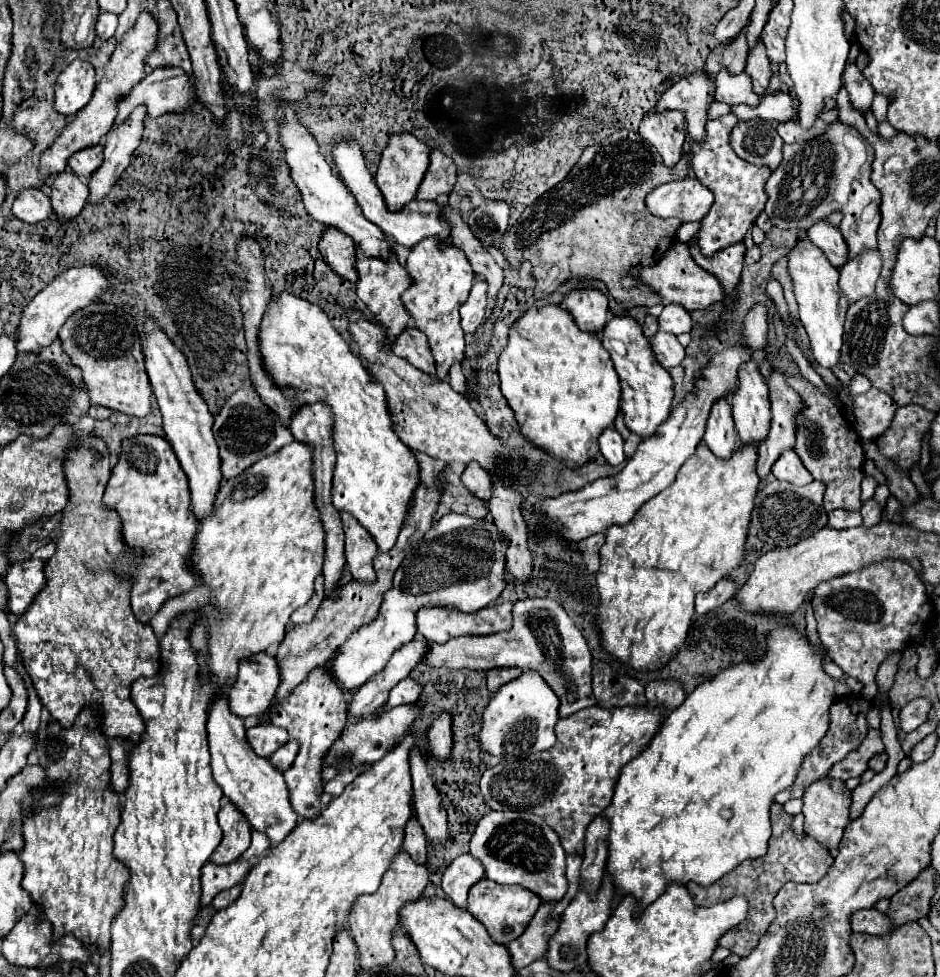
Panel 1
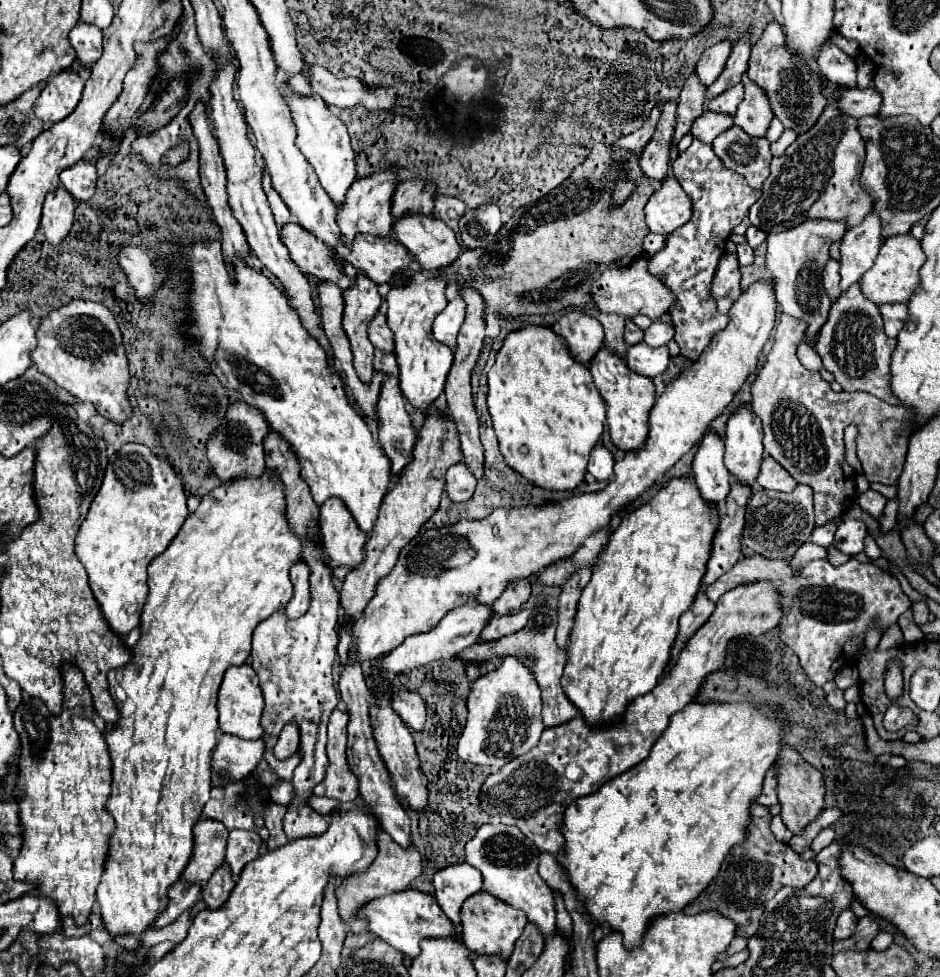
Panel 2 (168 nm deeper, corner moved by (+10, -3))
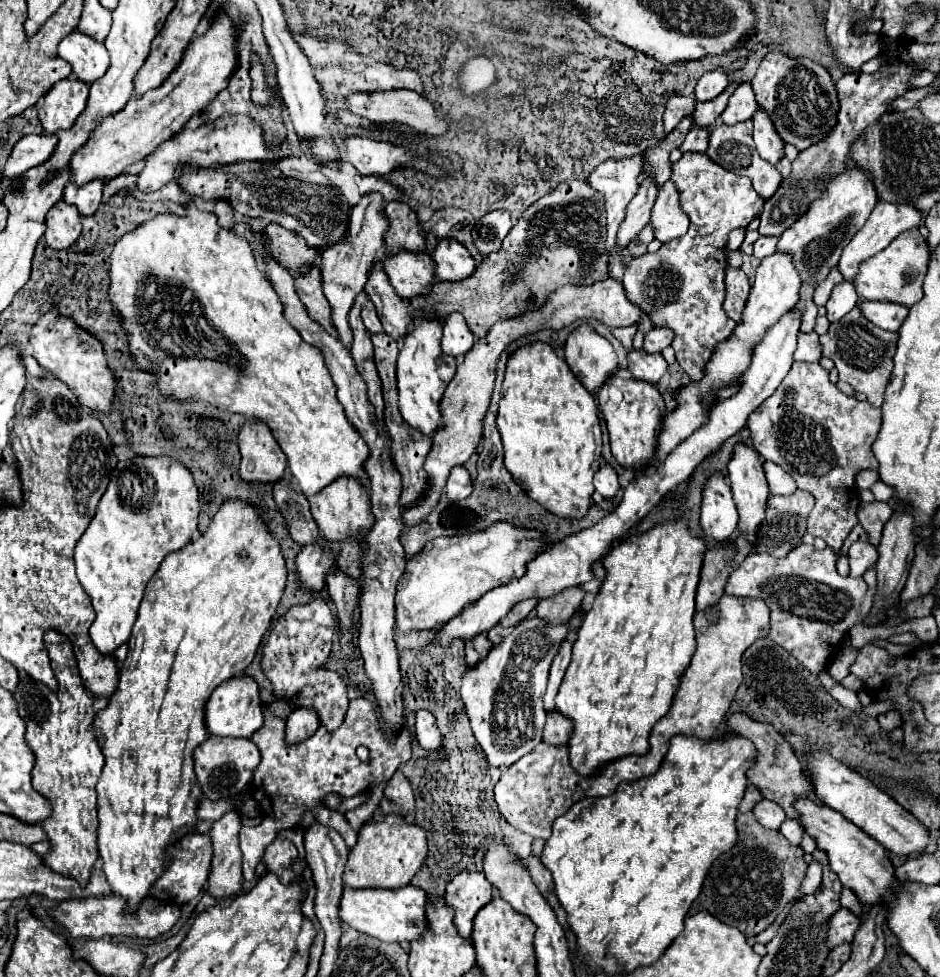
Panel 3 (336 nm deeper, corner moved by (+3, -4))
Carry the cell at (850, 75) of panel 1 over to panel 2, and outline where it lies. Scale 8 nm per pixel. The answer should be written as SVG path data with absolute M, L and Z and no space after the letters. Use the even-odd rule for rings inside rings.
M825 42L825 46L819 50L817 64L831 84L847 86L847 88L857 86L857 82L855 82L857 66L855 66L853 56L847 56L833 42Z

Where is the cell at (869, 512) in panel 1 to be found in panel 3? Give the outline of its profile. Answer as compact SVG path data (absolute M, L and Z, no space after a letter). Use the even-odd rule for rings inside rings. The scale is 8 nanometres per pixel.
M856 541L852 543L850 551L850 577L860 577L864 575L864 571L876 563L878 559L878 551L874 545L870 545L868 541Z

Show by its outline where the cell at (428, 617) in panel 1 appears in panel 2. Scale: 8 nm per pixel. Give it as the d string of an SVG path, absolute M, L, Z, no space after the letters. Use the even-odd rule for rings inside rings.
M526 608L514 614L507 614L503 618L497 618L497 616L491 618L491 622L481 632L481 640L483 642L493 642L493 640L499 640L503 636L515 634L517 630L521 630L528 623L532 612L533 609Z

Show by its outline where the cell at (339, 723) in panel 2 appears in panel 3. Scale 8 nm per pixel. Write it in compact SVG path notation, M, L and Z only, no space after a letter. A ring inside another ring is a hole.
M352 699L350 707L346 711L344 723L338 727L338 731L328 733L324 727L318 727L318 731L298 745L286 745L284 741L284 719L276 719L264 709L264 727L258 729L252 735L252 741L258 745L262 753L262 761L254 771L254 783L252 783L252 797L261 806L264 806L264 819L258 827L242 827L240 829L240 849L242 849L242 869L244 879L252 881L256 877L256 867L264 857L266 847L274 841L278 829L290 829L296 827L300 817L306 811L316 813L318 821L326 827L336 829L348 847L354 847L358 833L348 825L342 813L334 813L328 807L320 803L320 799L332 791L344 795L344 797L356 797L370 791L374 785L386 783L392 773L398 769L400 763L410 759L410 731L404 727L394 739L386 739L384 731L378 725L378 717L374 711L374 705L368 699ZM366 745L370 749L370 761L360 761L356 757L356 747Z

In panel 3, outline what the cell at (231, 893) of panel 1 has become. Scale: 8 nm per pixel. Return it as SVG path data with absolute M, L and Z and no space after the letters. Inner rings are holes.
M236 811L226 813L222 819L214 821L210 829L214 857L208 879L208 893L214 899L228 899L242 891L242 853L238 847L238 831L242 823Z

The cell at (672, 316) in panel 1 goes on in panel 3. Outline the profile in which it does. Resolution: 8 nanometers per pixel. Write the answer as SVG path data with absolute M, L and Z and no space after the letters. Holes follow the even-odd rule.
M654 327L650 333L644 337L644 351L646 353L660 353L674 341L674 333L664 327Z

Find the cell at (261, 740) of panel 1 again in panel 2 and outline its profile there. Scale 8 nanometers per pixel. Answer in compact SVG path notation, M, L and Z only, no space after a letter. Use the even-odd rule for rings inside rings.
M223 734L211 754L211 786L241 782L253 774L263 758L265 742Z

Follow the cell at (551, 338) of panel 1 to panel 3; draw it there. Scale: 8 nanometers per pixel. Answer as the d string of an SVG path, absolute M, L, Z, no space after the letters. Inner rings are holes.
M530 343L510 353L506 361L506 375L496 421L504 445L504 467L534 501L542 503L554 515L580 519L592 505L594 487L606 499L614 497L620 487L612 465L606 463L598 469L602 451L602 427L598 413L600 409L596 405L596 397L590 395L590 391L586 391L578 379L574 379L570 367L566 367L566 361L560 359L552 347L546 347L546 343Z

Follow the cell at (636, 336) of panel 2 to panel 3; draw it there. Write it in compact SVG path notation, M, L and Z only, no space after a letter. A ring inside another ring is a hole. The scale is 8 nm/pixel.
M630 325L630 327L622 327L622 329L612 329L612 335L630 351L632 349L632 339L634 339L636 331L638 329L632 329L632 325Z

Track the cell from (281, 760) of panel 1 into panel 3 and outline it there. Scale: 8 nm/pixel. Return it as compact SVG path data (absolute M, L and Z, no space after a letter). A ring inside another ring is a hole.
M296 709L286 721L286 743L296 745L306 741L318 729L318 715L312 709Z

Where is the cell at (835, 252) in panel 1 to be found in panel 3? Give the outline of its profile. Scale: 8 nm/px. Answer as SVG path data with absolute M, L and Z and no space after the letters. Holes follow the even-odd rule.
M842 281L838 285L834 285L832 293L830 293L830 299L826 303L826 317L834 323L834 321L840 321L854 305L858 303L858 295L856 295L856 289L850 281Z

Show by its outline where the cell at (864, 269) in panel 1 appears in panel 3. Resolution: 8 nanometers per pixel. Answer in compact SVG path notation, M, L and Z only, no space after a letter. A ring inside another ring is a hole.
M878 201L878 205L874 207L874 211L870 213L868 221L862 225L862 229L856 231L854 239L844 247L842 251L842 257L838 261L838 269L842 273L842 277L846 281L852 281L858 273L858 267L862 261L874 257L876 253L880 253L884 247L888 247L890 241L894 241L902 231L908 231L912 227L918 227L920 225L920 211L916 211L914 207L910 205L892 205L892 203L884 203L884 201Z

